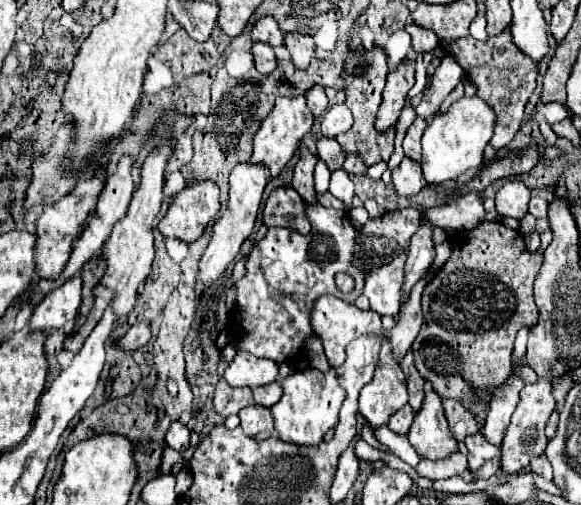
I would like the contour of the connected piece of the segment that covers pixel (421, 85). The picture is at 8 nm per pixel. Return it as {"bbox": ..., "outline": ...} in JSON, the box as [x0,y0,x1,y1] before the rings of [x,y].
{"bbox":[408,54,427,99],"outline":[[[418,54],[415,71],[415,84],[408,93],[408,98],[412,99],[420,94],[427,85],[427,70],[423,65],[423,54]]]}

